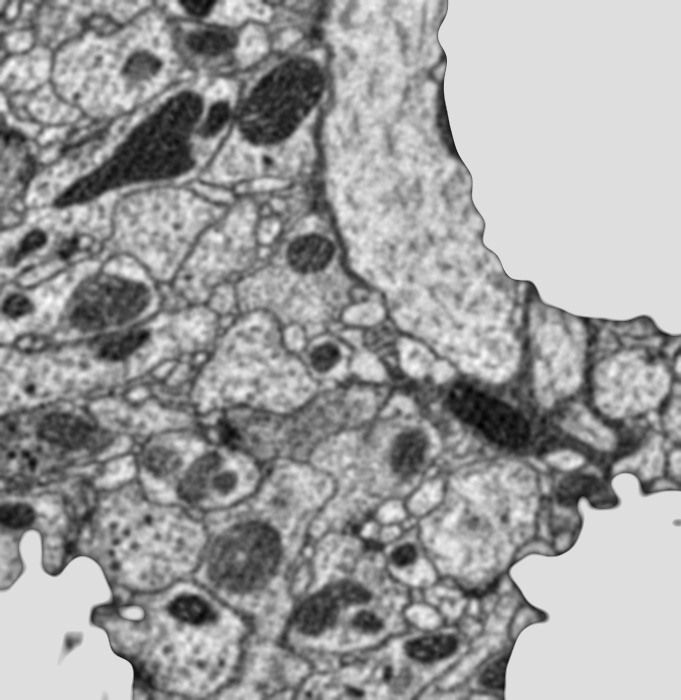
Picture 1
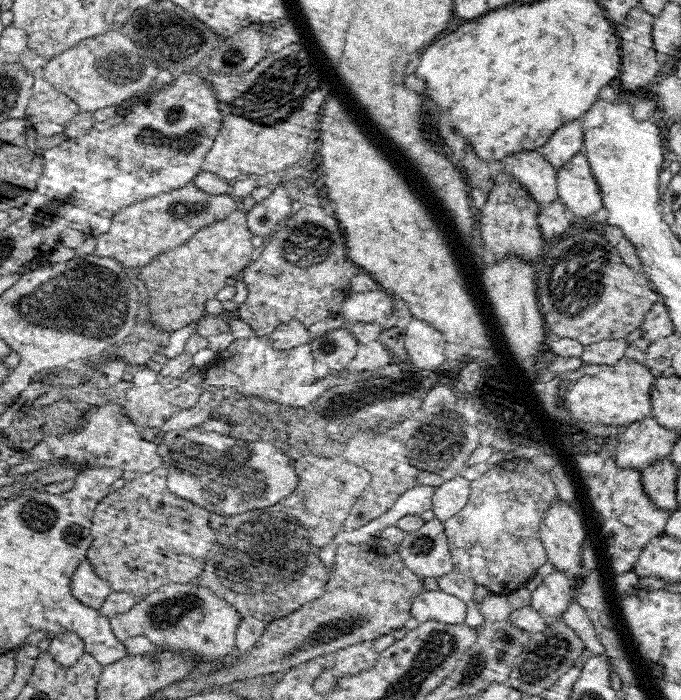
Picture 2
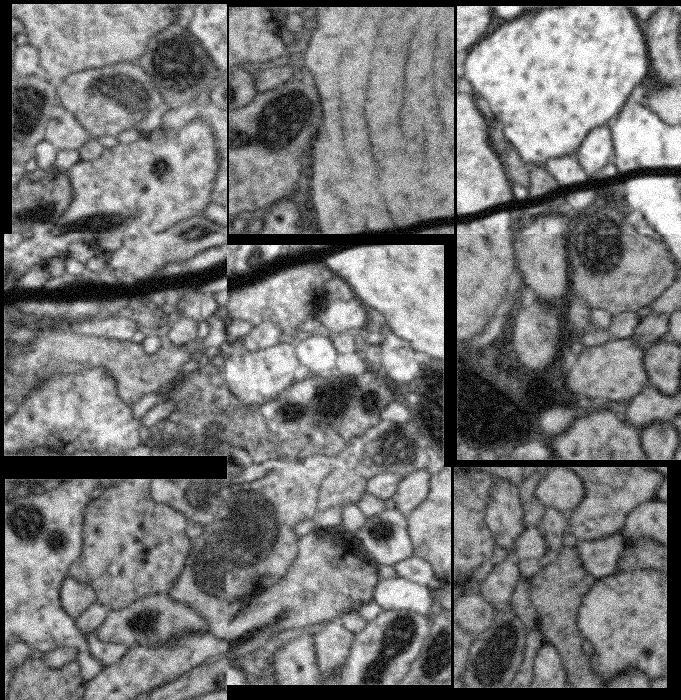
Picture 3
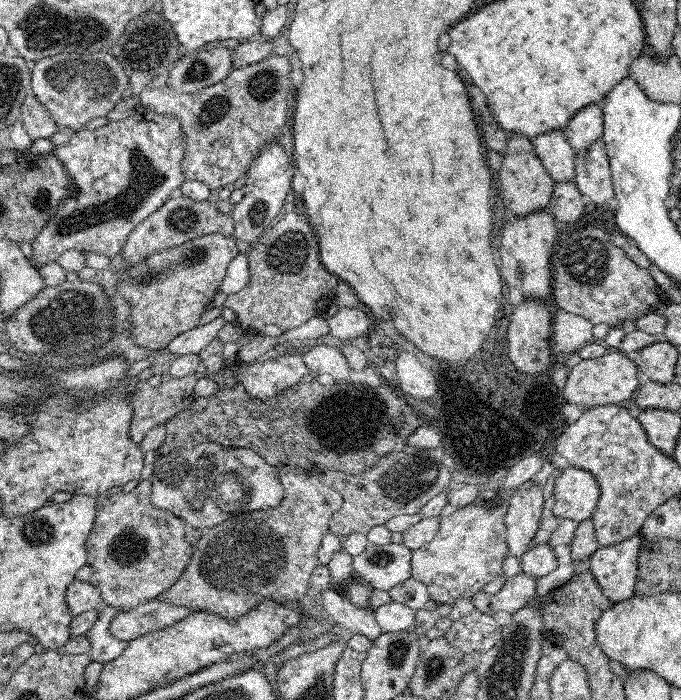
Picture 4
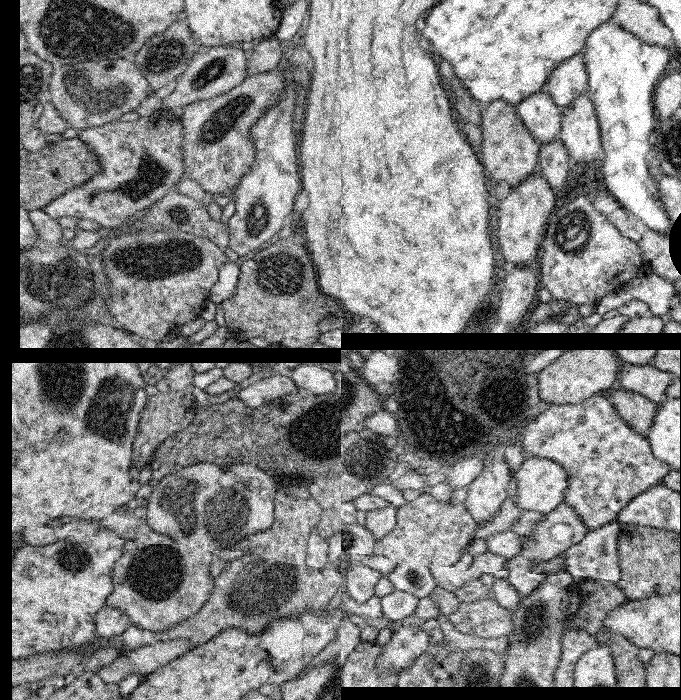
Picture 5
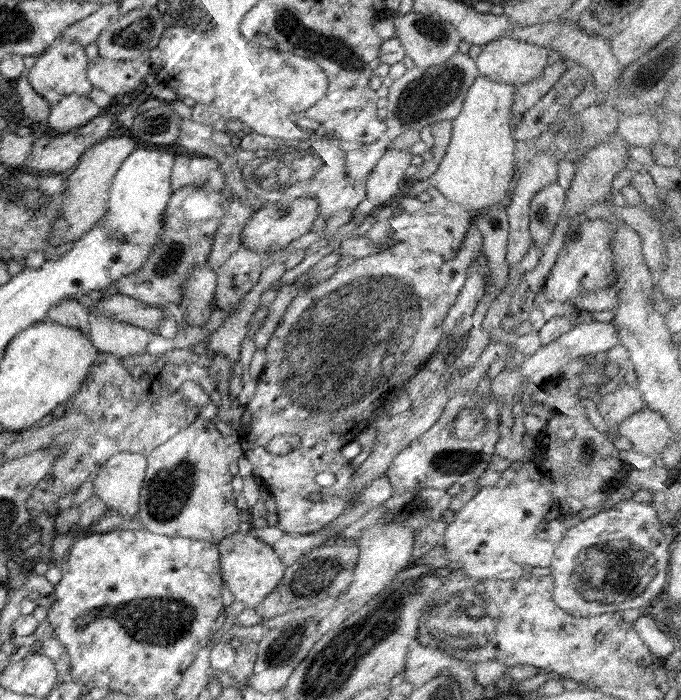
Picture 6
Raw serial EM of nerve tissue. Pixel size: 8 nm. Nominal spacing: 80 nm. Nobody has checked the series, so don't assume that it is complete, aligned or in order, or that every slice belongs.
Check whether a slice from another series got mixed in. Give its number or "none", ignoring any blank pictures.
6

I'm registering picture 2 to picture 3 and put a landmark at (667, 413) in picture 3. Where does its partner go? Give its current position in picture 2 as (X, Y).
(665, 437)

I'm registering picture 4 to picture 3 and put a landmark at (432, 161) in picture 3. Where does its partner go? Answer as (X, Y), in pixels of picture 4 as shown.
(412, 134)

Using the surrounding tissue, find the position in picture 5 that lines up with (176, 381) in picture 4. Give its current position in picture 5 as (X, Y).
(172, 394)

